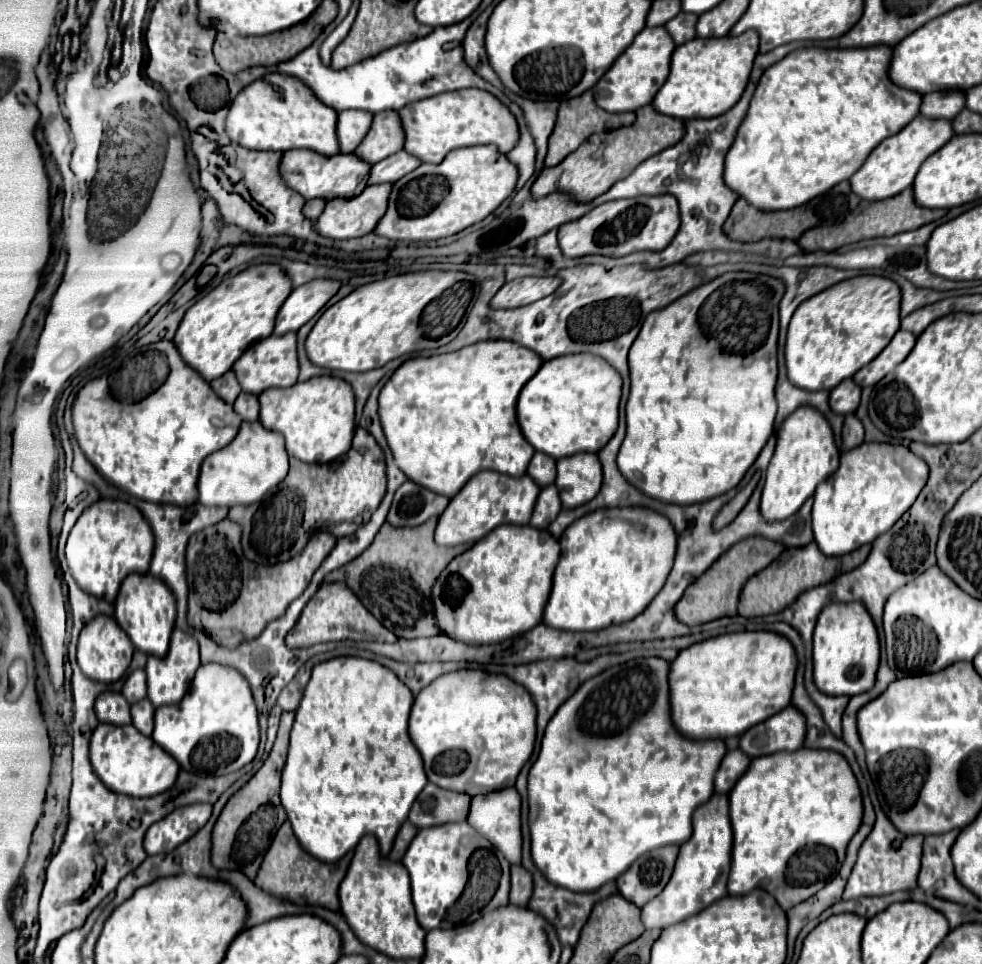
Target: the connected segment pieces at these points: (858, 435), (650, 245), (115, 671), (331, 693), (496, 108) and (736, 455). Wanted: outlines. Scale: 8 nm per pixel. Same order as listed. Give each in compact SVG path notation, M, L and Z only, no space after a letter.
M847 414L843 424L843 450L851 450L861 442L863 442L863 424L855 414Z
M671 194L635 196L603 202L585 216L559 228L559 246L567 258L585 254L625 256L639 250L663 250L679 230L679 206Z
M99 614L91 622L87 622L81 630L79 644L77 644L77 662L87 678L93 678L97 682L115 682L127 672L133 652L135 648L129 642L129 636L125 634L125 630L117 626L117 620L111 616Z
M345 656L325 660L313 668L291 730L291 746L281 780L281 804L287 810L297 840L315 858L335 862L355 848L365 834L373 834L379 840L383 856L389 854L411 804L427 784L423 758L407 734L411 706L411 690L393 670L379 662Z
M465 88L437 94L421 102L411 102L399 110L405 128L405 150L423 162L439 164L451 150L477 144L495 144L503 154L515 148L519 140L519 126L511 110L493 94L479 88Z
M725 272L711 282L705 282L691 290L689 294L677 298L669 306L661 310L653 310L643 326L639 336L635 338L629 350L629 370L631 370L631 394L627 400L627 434L621 444L617 466L637 486L641 492L649 494L651 498L671 502L671 504L693 504L705 502L727 490L735 488L739 480L745 476L747 468L757 460L761 448L765 446L767 438L775 430L775 414L777 414L777 400L775 400L775 384L777 384L777 338L779 338L779 302L785 294L785 284L779 278L767 274L753 274L753 272Z

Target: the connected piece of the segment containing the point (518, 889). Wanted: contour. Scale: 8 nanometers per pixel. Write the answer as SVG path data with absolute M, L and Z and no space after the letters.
M513 864L511 866L511 904L527 906L531 894L533 894L531 874L521 864Z

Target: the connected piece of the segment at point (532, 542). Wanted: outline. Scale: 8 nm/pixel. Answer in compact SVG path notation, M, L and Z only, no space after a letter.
M497 526L473 548L453 558L435 582L435 614L439 628L467 644L489 644L523 634L543 620L545 602L559 558L559 542L533 526Z

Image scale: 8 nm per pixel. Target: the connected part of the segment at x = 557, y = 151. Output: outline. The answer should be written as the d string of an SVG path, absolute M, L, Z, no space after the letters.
M587 90L585 94L571 98L571 100L563 100L559 106L559 116L557 116L557 124L553 134L549 136L549 152L545 158L545 166L557 166L565 156L569 156L573 150L577 150L591 134L601 132L601 130L611 130L619 128L619 126L629 126L635 122L635 112L621 112L621 114L609 114L601 108L595 106L593 100L593 92Z

